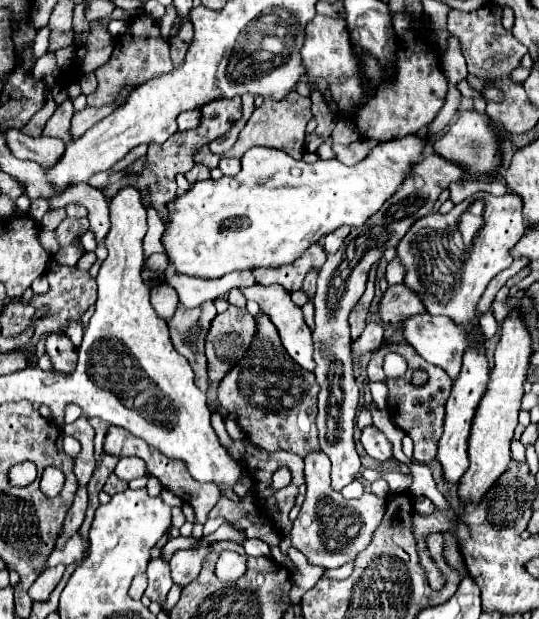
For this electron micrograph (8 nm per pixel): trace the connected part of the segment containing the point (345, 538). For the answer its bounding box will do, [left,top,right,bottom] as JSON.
[291,452,385,568]

